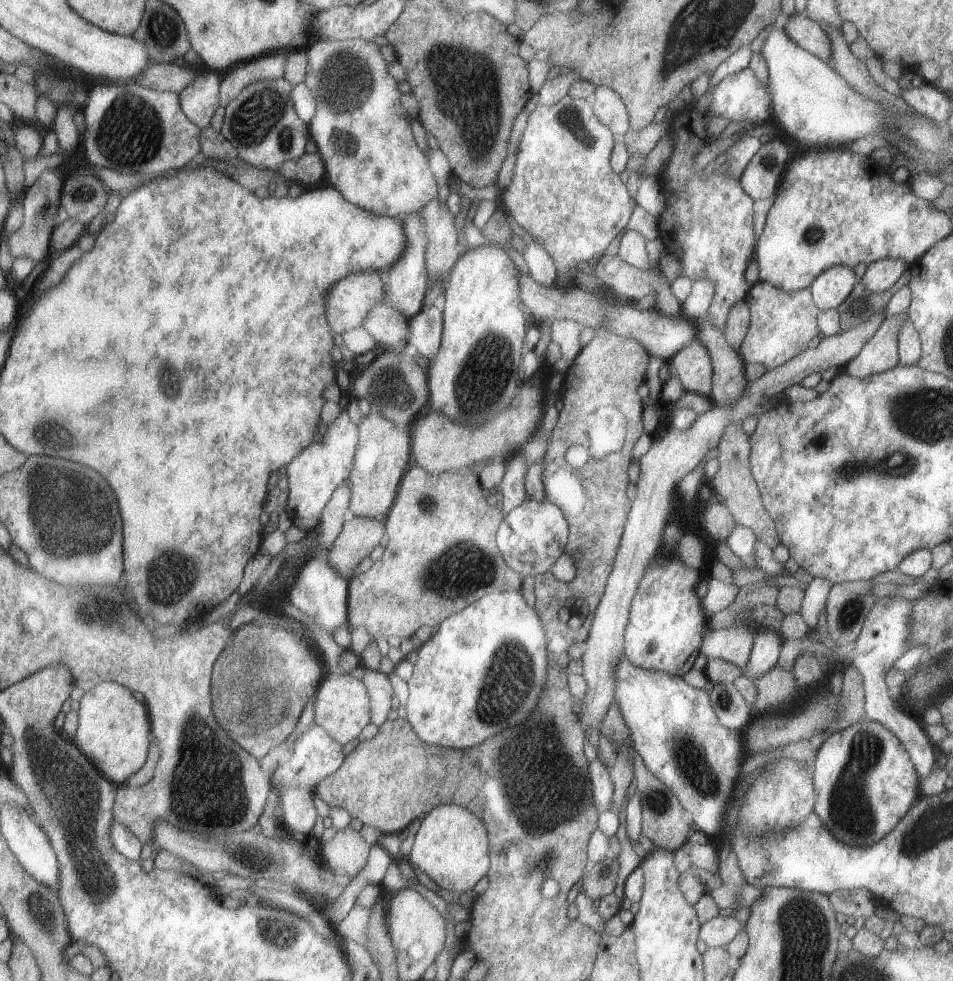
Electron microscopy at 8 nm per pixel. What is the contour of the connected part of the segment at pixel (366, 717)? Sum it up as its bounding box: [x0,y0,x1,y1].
[317,674,373,744]

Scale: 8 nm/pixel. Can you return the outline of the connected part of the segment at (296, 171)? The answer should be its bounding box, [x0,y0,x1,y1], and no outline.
[276,151,329,187]

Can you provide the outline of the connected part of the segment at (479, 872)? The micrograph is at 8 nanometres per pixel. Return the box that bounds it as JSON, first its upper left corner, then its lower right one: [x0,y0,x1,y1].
[410,804,492,894]

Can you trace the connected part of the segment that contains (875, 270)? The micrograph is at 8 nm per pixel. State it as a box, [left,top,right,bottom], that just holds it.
[861,259,908,294]

